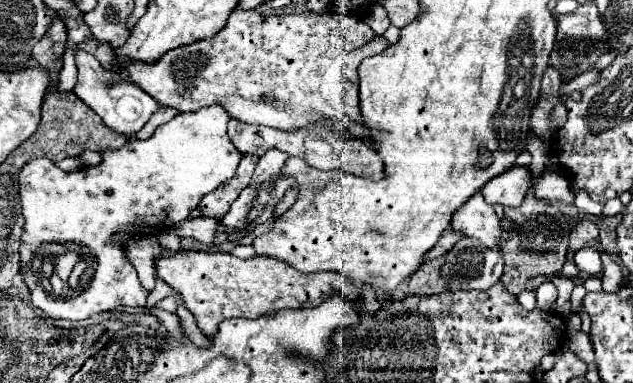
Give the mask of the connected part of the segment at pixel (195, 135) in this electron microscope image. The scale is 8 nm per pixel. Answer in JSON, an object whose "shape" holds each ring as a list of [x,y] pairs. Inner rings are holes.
{"shape":[[[219,105],[203,107],[195,113],[179,113],[169,123],[159,125],[151,139],[139,141],[131,139],[121,149],[105,151],[101,153],[101,163],[95,165],[95,177],[85,177],[85,169],[65,173],[49,159],[33,159],[27,163],[19,175],[21,185],[21,207],[25,217],[25,227],[21,235],[21,275],[27,287],[31,289],[31,301],[35,307],[43,309],[49,317],[55,319],[69,319],[79,321],[87,319],[95,313],[111,311],[117,307],[145,307],[147,291],[141,287],[137,279],[137,271],[125,257],[125,247],[119,241],[113,241],[113,235],[117,233],[131,233],[135,227],[145,225],[151,227],[155,233],[167,231],[189,217],[193,209],[201,203],[201,199],[211,193],[219,183],[225,183],[225,179],[231,179],[235,175],[235,169],[239,165],[241,153],[227,137],[227,123],[229,115]],[[95,185],[95,193],[91,195],[87,187],[91,189]],[[87,201],[93,201],[95,207],[87,207]],[[49,243],[61,243],[71,249],[89,249],[93,263],[89,263],[87,273],[83,275],[83,289],[67,289],[67,283],[61,285],[59,279],[45,279],[43,273],[33,271],[33,259],[41,253],[41,249]]]}

